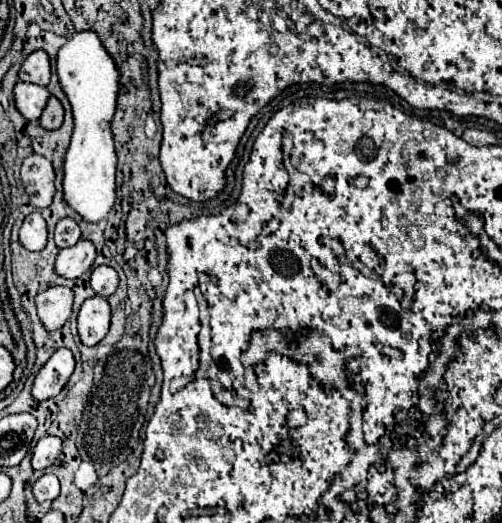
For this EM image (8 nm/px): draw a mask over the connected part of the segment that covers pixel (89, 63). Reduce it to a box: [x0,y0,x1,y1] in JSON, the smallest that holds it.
[56,31,120,223]

